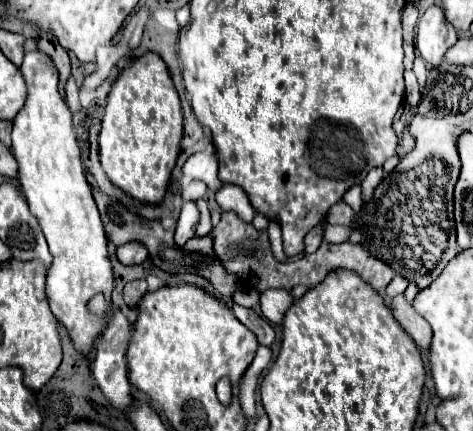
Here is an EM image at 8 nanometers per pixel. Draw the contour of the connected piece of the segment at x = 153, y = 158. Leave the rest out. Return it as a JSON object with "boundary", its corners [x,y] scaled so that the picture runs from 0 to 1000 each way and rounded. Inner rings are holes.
{"boundary":[[[309,121],[283,135],[275,158],[258,162],[258,172],[245,181],[228,218],[228,241],[216,274],[216,302],[207,311],[216,390],[237,418],[237,427],[245,427],[254,441],[275,450],[279,459],[304,464],[317,473],[338,469],[347,459],[359,399],[385,348],[381,325],[385,325],[385,251],[381,251],[381,227],[368,204],[364,176],[355,167],[355,153],[330,121]]]}

